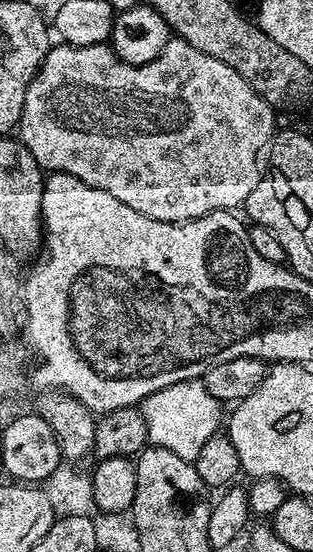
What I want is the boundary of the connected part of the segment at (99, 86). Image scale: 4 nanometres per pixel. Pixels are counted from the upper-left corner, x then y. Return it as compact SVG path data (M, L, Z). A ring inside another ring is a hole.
M169 39L166 47L158 54L157 57L150 63L145 65L131 65L123 61L121 57L116 55L107 44L91 45L90 47L76 47L75 45L66 45L63 43L56 43L51 46L46 55L46 59L40 65L40 70L34 75L34 79L30 83L30 87L26 91L26 103L22 107L22 115L20 116L20 123L18 126L18 139L30 151L30 155L34 155L34 159L38 159L40 168L45 171L53 173L65 173L66 175L74 175L78 179L82 179L82 183L86 183L95 189L106 191L110 195L114 195L114 199L118 199L118 203L126 203L126 207L134 207L134 211L138 211L142 215L150 215L150 219L158 219L159 221L193 221L207 213L214 211L222 211L227 209L229 211L236 211L247 202L250 191L254 191L254 187L258 187L262 176L262 158L265 156L266 150L272 143L272 135L278 128L278 122L274 114L273 106L266 103L266 99L262 99L262 95L258 95L258 91L254 91L254 87L250 87L250 83L246 83L246 79L242 79L242 75L238 75L238 71L234 71L234 67L226 67L226 63L222 63L222 59L214 59L214 55L206 55L202 51L198 51L198 47L190 47L190 43L181 41L179 39Z

